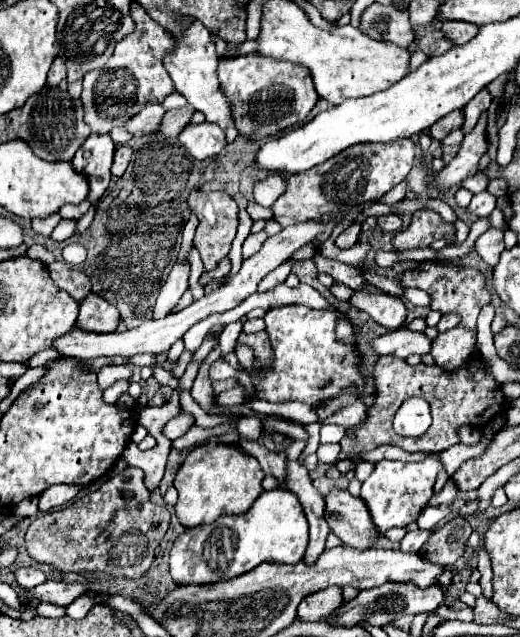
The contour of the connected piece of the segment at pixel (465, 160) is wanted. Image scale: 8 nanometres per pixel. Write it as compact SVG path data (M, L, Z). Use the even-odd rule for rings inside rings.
M482 115L476 127L470 133L466 133L456 159L452 159L448 167L438 173L434 185L438 189L448 189L452 185L460 185L466 177L476 175L480 171L480 159L486 151L488 151L488 139L484 131L484 115Z

